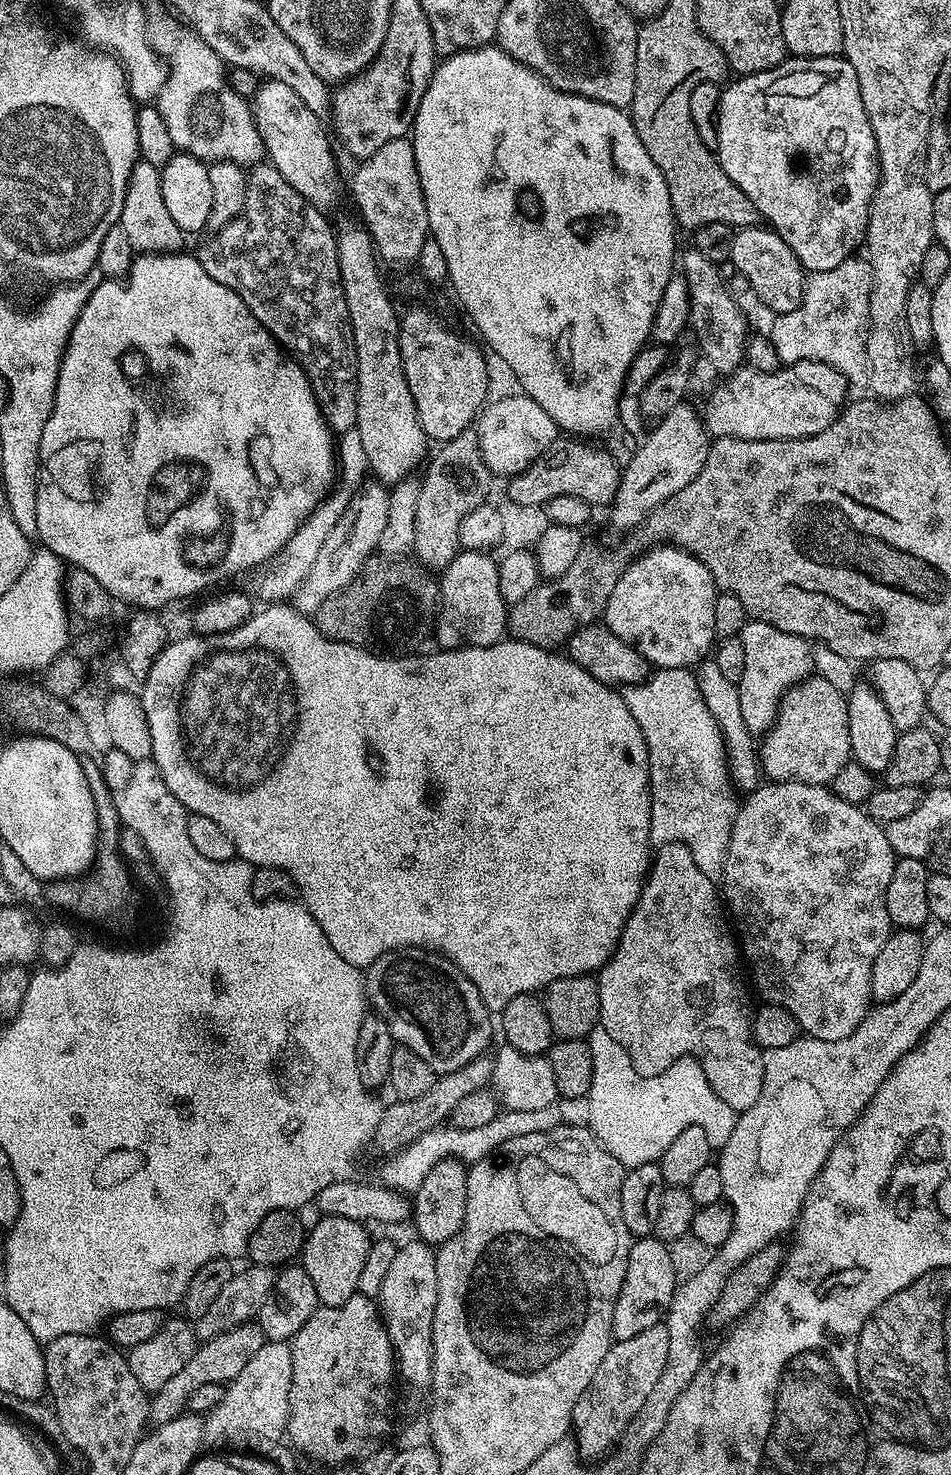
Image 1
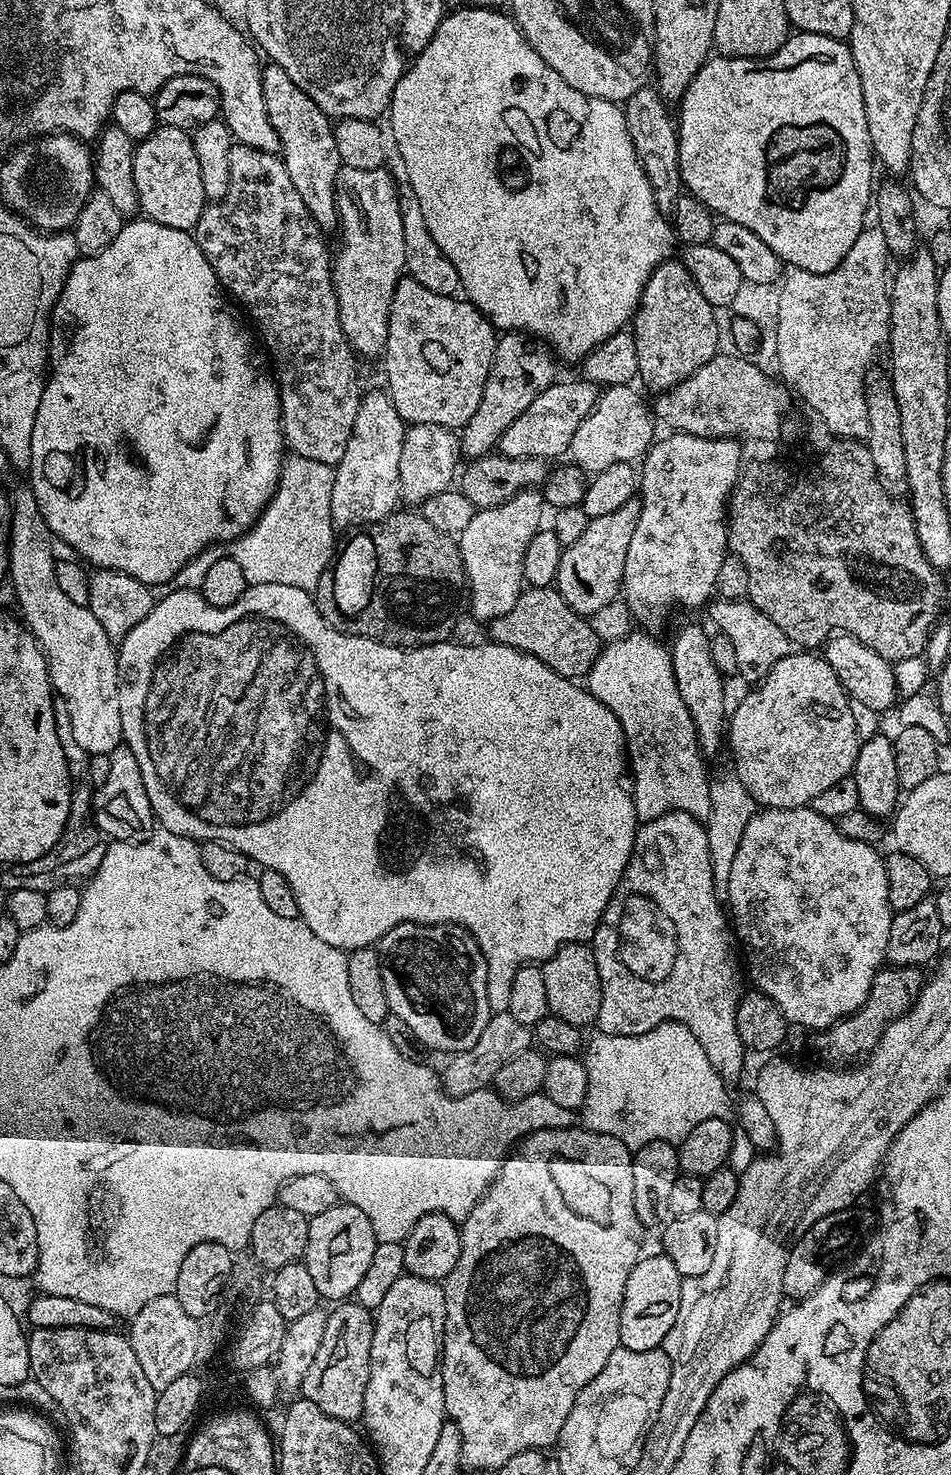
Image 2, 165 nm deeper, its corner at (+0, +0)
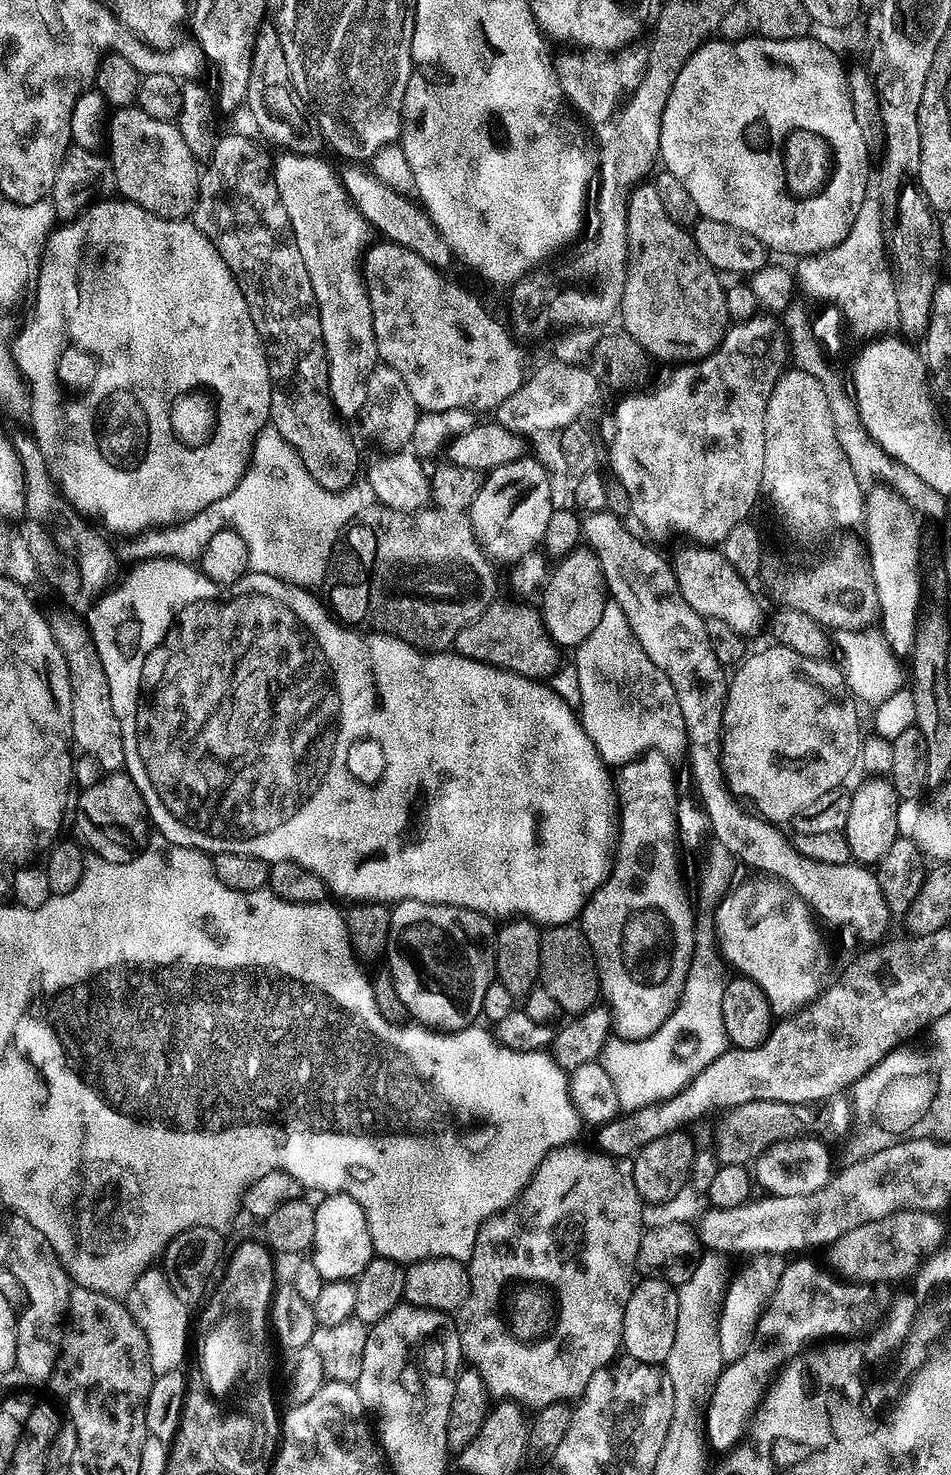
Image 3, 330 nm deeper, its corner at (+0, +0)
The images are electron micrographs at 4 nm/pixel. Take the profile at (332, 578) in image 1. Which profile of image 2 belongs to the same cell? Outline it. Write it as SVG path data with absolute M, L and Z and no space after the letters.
M365 391L360 397L358 418L354 418L354 430L350 434L350 442L346 446L346 454L335 465L334 490L332 491L332 519L337 525L352 524L355 520L360 522L375 522L384 520L397 511L401 503L400 475L398 466L402 463L402 442L406 425L398 410L394 410L394 402L389 398L387 391Z

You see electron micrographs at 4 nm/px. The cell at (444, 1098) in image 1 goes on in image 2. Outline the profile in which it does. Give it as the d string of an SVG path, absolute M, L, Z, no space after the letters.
M508 1011L497 1012L489 1016L486 1030L482 1030L482 1038L478 1038L478 1042L474 1042L474 1046L470 1046L470 1050L455 1053L449 1059L452 1061L442 1068L444 1091L458 1097L488 1088L495 1081L498 1070L502 1070L502 1066L506 1066L506 1062L510 1062L510 1058L518 1058L518 1054L533 1047L533 1044L533 1029L527 1024L518 1022L518 1018L511 1016Z

